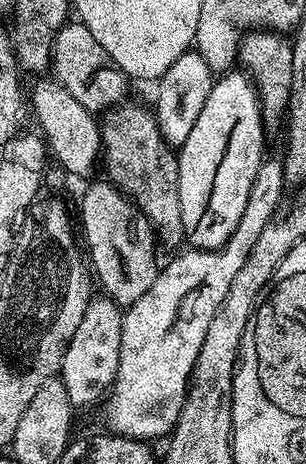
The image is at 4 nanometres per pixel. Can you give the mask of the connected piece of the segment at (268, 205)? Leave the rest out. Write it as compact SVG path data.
M266 158L261 164L259 173L255 173L255 181L251 185L251 193L247 197L247 209L243 209L243 217L239 217L239 225L235 233L218 251L199 251L185 249L182 255L162 266L157 272L155 281L139 301L124 308L121 321L121 344L119 345L119 369L113 378L111 390L104 400L105 419L109 422L110 432L126 435L128 439L154 441L162 435L168 436L177 424L179 413L185 404L185 392L189 390L189 380L192 379L199 349L203 345L203 337L207 337L207 325L211 325L211 317L215 317L215 309L223 305L223 297L227 297L227 289L235 273L251 254L255 240L263 234L263 229L278 214L277 206L281 203L281 193L287 184L283 173L283 163L280 158Z

